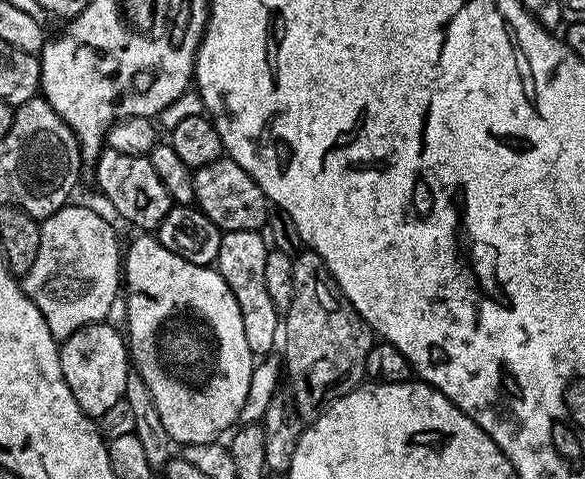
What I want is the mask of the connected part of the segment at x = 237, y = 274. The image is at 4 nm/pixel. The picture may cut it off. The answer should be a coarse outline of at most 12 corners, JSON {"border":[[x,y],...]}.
{"border":[[228,230],[217,263],[255,356],[281,338],[267,287],[268,239]]}

